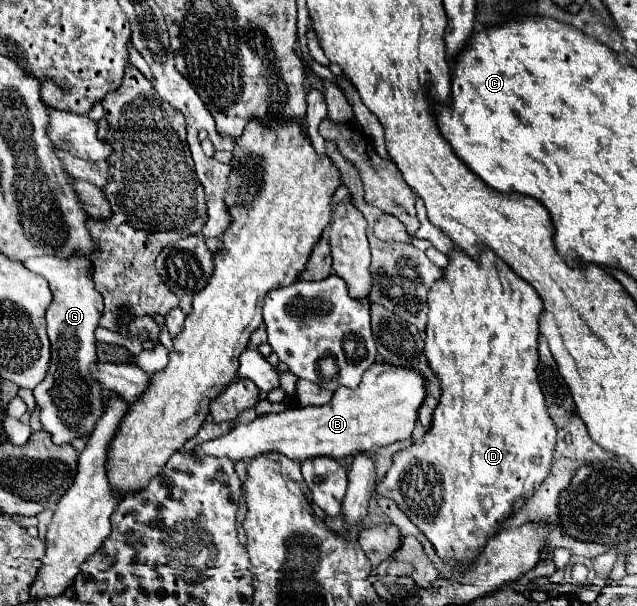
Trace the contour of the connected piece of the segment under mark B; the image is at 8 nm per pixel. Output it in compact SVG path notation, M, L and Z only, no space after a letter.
M374 364L372 368L368 368L362 374L362 382L358 388L350 390L350 388L340 386L326 406L288 408L278 414L258 416L256 420L252 420L248 424L236 424L228 434L216 438L216 440L198 444L192 450L192 454L198 460L202 460L206 456L214 456L214 458L232 458L232 462L252 460L266 452L282 452L282 454L286 454L286 458L290 458L294 462L306 462L308 458L316 458L316 456L340 460L340 458L352 456L354 452L360 452L360 450L372 450L376 446L388 446L396 440L410 438L410 434L414 430L414 422L416 422L416 412L418 412L424 396L426 396L426 382L420 372L404 370L404 368L396 368L396 366L388 366L388 364Z

